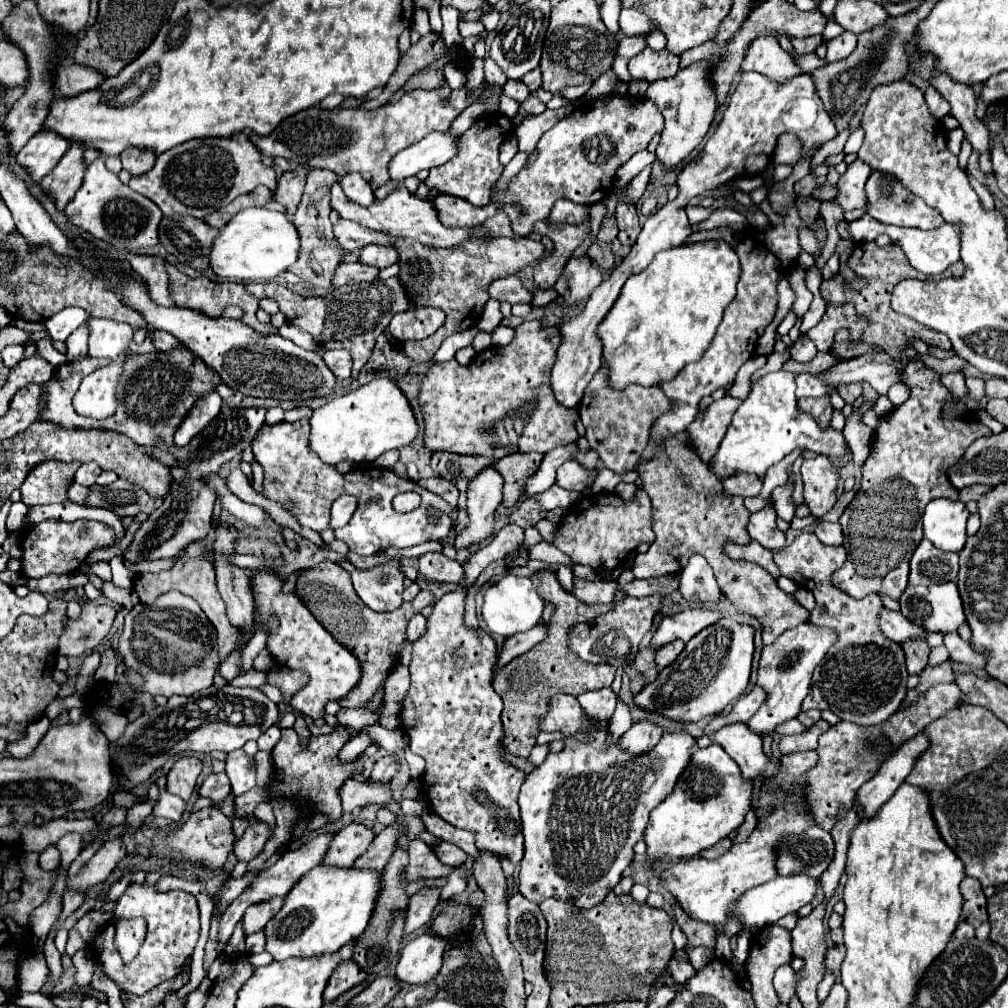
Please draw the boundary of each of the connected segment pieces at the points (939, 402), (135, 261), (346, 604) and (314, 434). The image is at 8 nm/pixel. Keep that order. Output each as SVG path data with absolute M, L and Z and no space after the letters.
M913 360L911 364L905 366L901 382L909 386L909 398L901 406L893 408L889 414L879 418L879 426L871 442L871 454L863 464L861 488L857 490L855 498L849 502L849 506L839 518L839 524L843 528L843 548L847 550L847 562L839 570L835 570L831 584L855 600L861 600L871 592L887 594L893 600L899 600L907 586L911 554L923 538L921 516L925 506L939 496L959 498L957 496L959 492L947 478L947 470L961 460L961 456L965 454L967 446L973 440L991 434L991 430L983 426L973 412L963 412L957 418L943 416L945 406L955 404L957 398L951 396L951 392L941 384L939 378L941 374L937 374L929 366L923 366L921 360Z
M127 254L125 256L131 266L145 278L149 290L151 290L151 300L157 300L161 306L177 306L169 294L169 286L165 284L165 278L169 276L165 270L165 264L159 256L139 256L139 254Z
M321 562L321 564L301 572L301 576L297 580L297 594L307 604L311 614L321 622L321 626L337 642L341 642L347 650L351 650L361 664L361 678L359 678L357 686L339 700L339 704L345 708L361 708L377 694L377 690L381 688L385 678L393 672L393 668L399 662L399 652L407 638L405 630L407 630L409 620L421 612L425 606L435 604L433 594L429 590L421 590L415 596L415 600L403 602L403 606L392 612L378 613L367 610L367 606L363 606L363 602L359 602L353 586L351 586L351 576L337 562Z
M375 378L369 384L329 400L317 408L309 420L309 448L325 462L337 464L343 460L355 464L371 464L387 450L407 446L415 440L419 426L403 392L387 378Z

